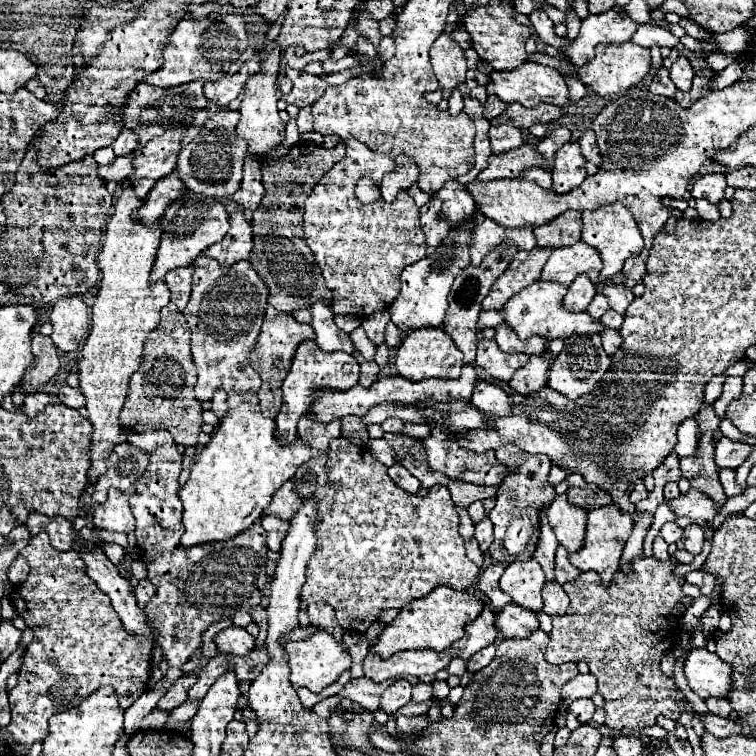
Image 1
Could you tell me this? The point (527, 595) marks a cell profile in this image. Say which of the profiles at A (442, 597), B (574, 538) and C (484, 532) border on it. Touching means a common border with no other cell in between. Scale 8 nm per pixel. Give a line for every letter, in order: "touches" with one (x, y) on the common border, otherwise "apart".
A: apart
B: apart
C: apart

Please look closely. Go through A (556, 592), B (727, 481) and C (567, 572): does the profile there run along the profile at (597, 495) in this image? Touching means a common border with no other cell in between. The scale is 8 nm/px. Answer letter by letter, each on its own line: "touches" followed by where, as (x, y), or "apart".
A: apart
B: apart
C: apart

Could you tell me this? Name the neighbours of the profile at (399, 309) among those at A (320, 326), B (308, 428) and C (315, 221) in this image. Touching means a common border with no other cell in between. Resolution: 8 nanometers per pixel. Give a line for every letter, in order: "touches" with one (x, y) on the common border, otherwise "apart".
A: apart
B: apart
C: touches (399, 279)

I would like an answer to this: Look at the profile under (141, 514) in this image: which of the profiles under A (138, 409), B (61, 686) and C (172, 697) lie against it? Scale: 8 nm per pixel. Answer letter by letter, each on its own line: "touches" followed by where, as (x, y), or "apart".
A: touches (157, 428)
B: touches (137, 698)
C: touches (168, 690)

